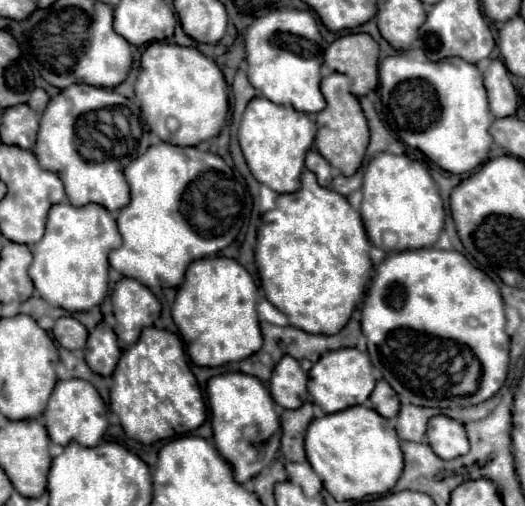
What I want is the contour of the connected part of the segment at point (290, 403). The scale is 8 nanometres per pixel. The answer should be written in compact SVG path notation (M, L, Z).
M282 356L270 378L270 394L282 408L300 408L308 396L308 374L292 356Z

